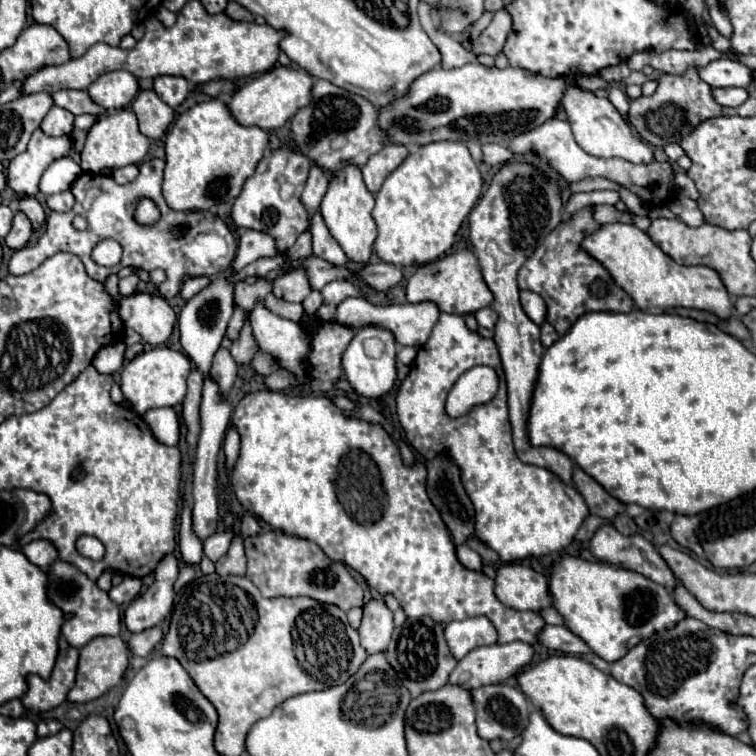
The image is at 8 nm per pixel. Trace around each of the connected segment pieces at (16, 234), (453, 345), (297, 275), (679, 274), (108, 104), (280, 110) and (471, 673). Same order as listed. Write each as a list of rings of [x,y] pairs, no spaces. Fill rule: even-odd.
[[[17,211],[15,219],[13,219],[13,227],[11,227],[9,235],[5,237],[5,243],[11,249],[23,249],[27,245],[29,237],[31,237],[31,223],[29,223],[27,215],[21,215],[21,211]]]
[[[441,313],[431,339],[417,351],[411,373],[399,385],[397,415],[407,441],[423,459],[449,451],[451,459],[461,467],[465,491],[475,507],[477,537],[497,551],[503,563],[561,553],[589,517],[585,499],[575,487],[565,485],[543,467],[525,465],[517,459],[507,413],[507,383],[497,345],[493,339],[469,331],[461,315]],[[473,365],[493,367],[499,377],[499,391],[489,403],[475,405],[459,419],[449,419],[445,415],[447,393],[459,375]]]
[[[301,269],[287,271],[273,281],[273,295],[289,303],[301,303],[309,293],[311,293],[311,287]]]
[[[601,225],[599,231],[583,241],[583,249],[607,267],[615,283],[633,297],[637,309],[647,309],[649,301],[649,305],[659,309],[691,307],[709,311],[719,319],[729,319],[733,313],[733,301],[729,299],[729,293],[717,271],[713,271],[711,267],[685,267],[675,263],[651,241],[647,233],[637,229],[635,225]]]
[[[121,69],[101,75],[97,81],[89,85],[87,91],[95,103],[103,105],[105,109],[117,111],[117,109],[125,109],[135,99],[139,91],[139,83],[133,73]]]
[[[275,65],[267,73],[245,83],[229,101],[229,109],[241,125],[257,125],[261,129],[283,127],[301,107],[309,105],[313,91],[313,77],[305,69]]]
[[[513,641],[513,643],[505,643],[505,645],[487,645],[487,647],[477,647],[473,651],[469,651],[467,657],[463,657],[457,667],[451,671],[449,675],[449,683],[451,685],[459,685],[463,689],[477,689],[481,685],[491,685],[491,683],[503,683],[509,677],[517,675],[525,665],[529,665],[533,657],[533,647],[529,643],[523,641]]]

